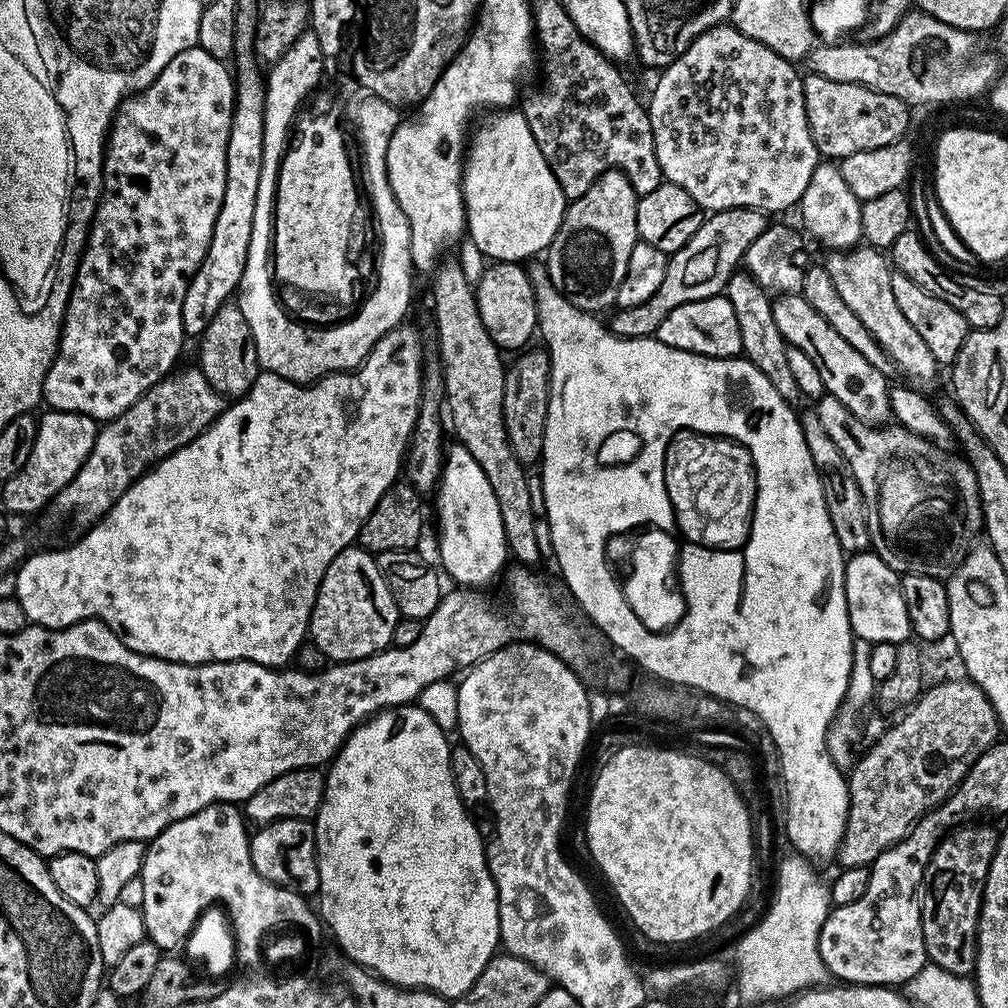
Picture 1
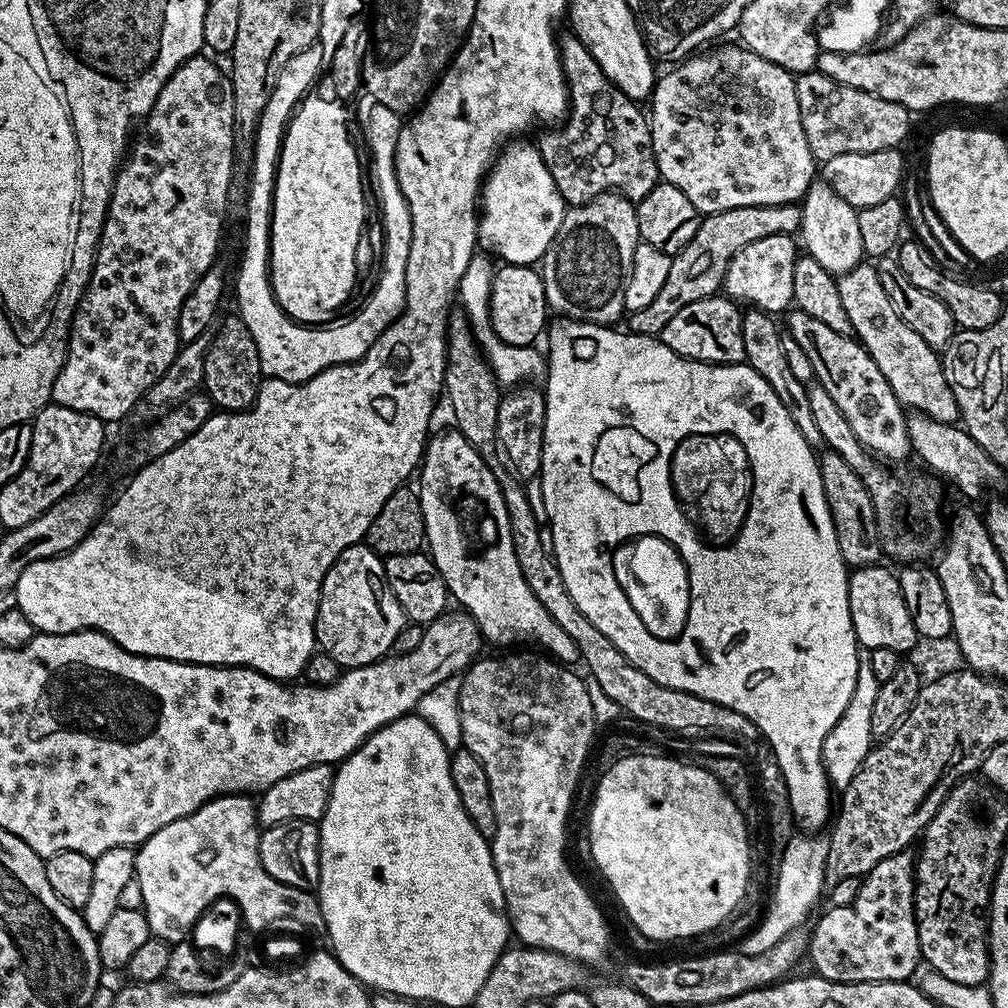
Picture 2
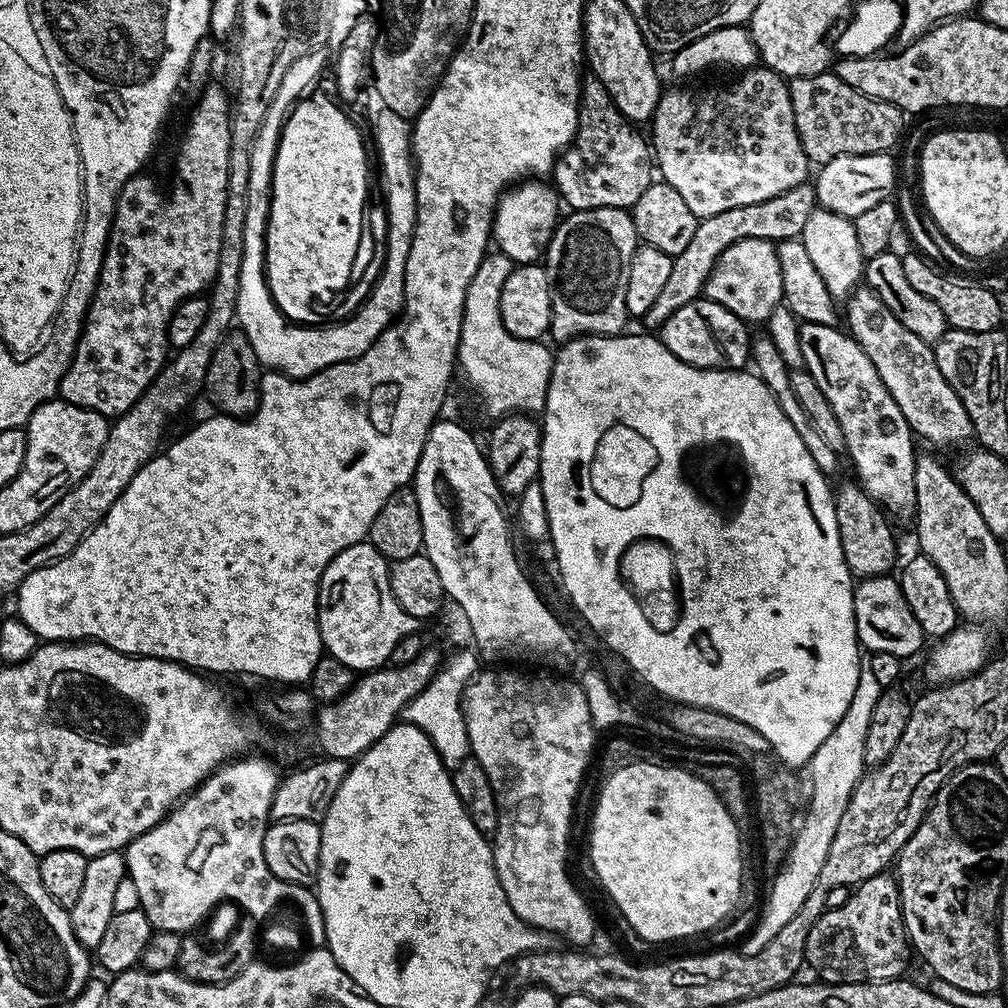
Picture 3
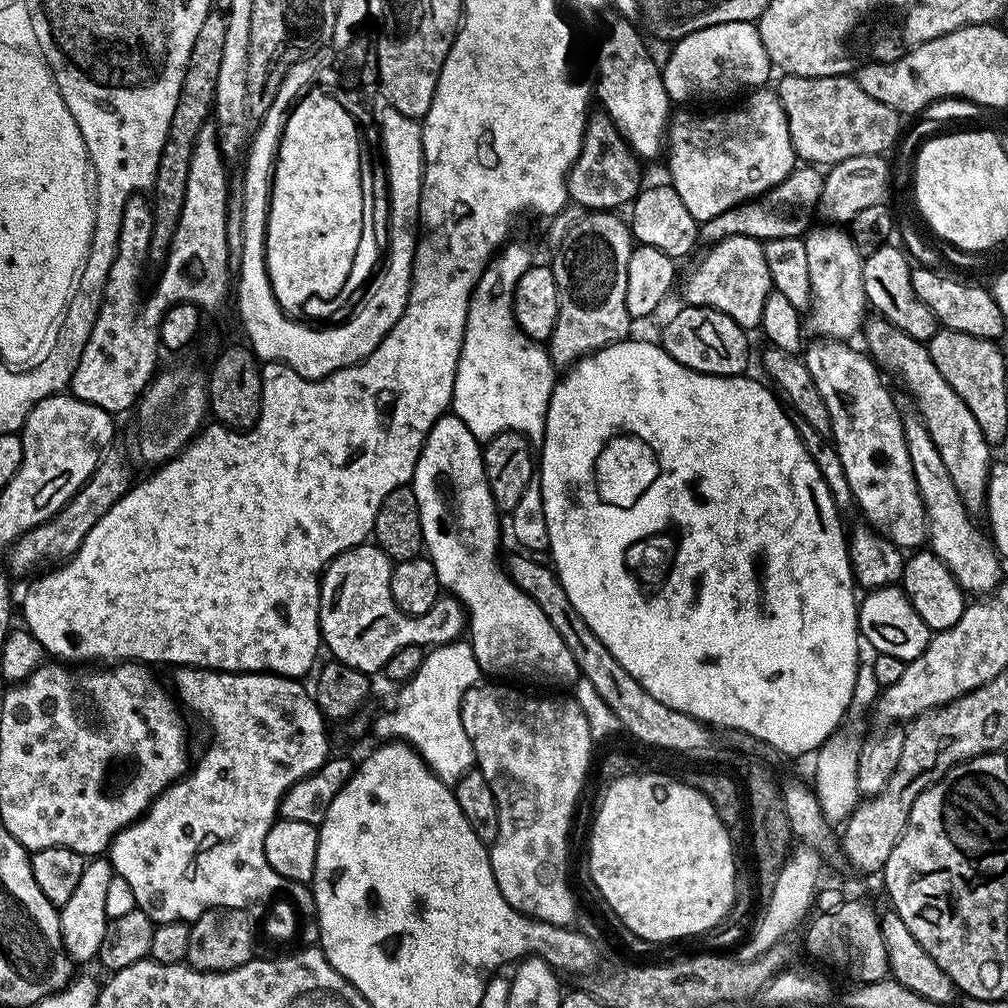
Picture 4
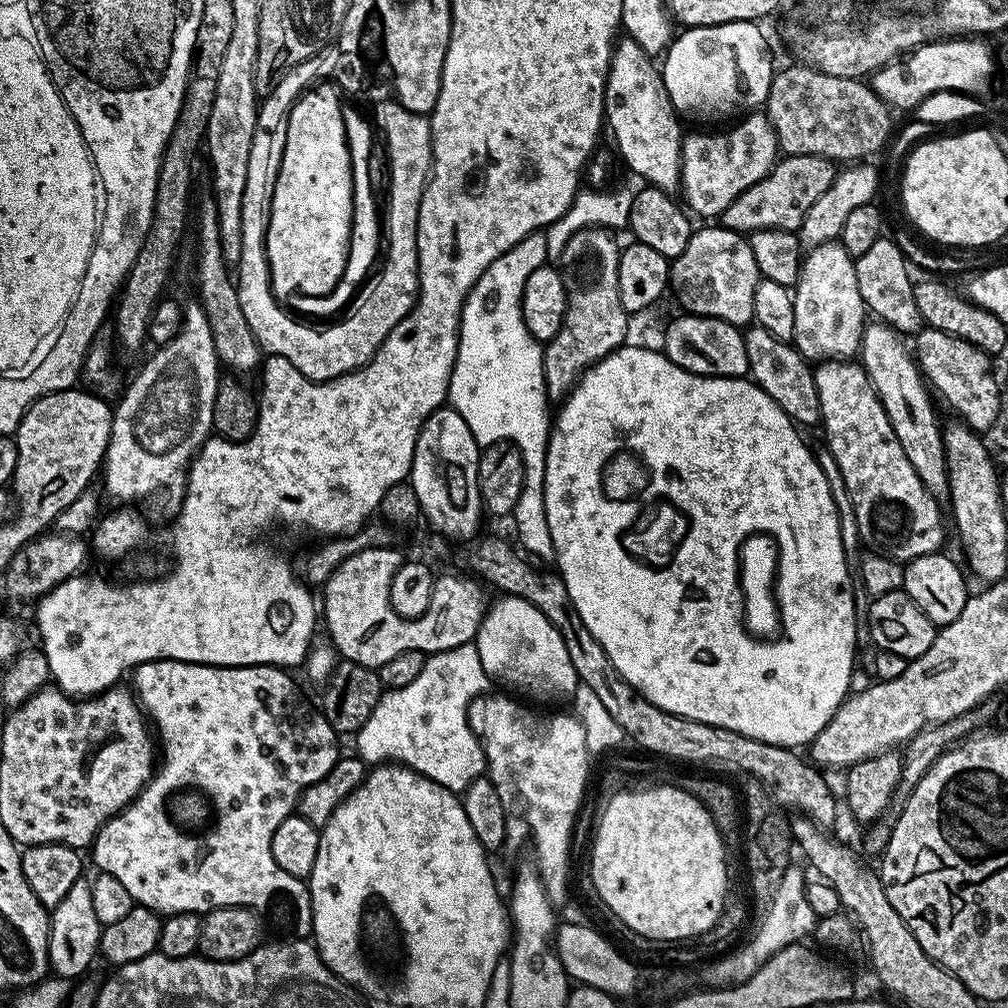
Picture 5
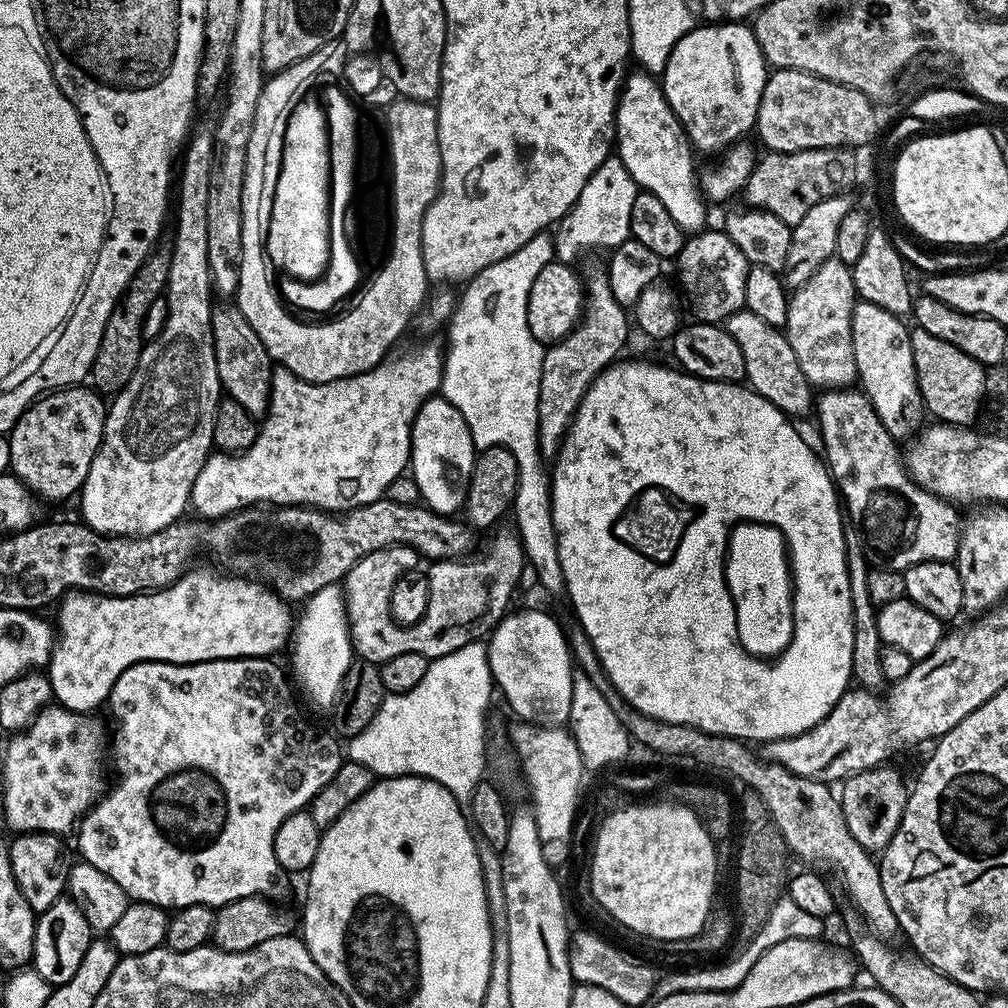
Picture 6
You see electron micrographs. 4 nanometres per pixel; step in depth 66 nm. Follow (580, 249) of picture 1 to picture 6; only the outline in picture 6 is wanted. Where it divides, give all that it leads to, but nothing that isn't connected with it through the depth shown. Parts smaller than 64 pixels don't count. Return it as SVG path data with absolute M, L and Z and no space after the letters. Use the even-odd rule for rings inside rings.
M592 254L587 258L581 259L578 264L578 275L580 283L584 286L584 310L580 320L576 323L575 328L569 336L564 336L557 340L545 351L542 358L542 382L538 386L538 446L541 457L554 458L560 452L560 443L563 442L568 428L572 425L572 420L576 416L578 406L586 394L586 390L596 377L604 369L609 368L612 364L617 363L620 351L625 351L627 334L630 329L630 316L626 311L625 305L620 304L614 298L614 290L610 290L608 281L608 265L603 259L599 260L599 255Z

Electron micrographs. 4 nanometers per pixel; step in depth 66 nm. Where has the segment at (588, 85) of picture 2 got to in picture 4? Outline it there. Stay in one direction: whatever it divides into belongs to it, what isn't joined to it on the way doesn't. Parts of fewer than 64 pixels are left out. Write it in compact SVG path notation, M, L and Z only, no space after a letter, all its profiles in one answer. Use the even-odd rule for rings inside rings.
M603 110L593 111L584 131L584 145L568 172L571 203L584 210L620 210L623 204L624 207L631 205L636 193L642 188L640 167L640 157L624 140L624 135L616 128L616 123L608 113Z

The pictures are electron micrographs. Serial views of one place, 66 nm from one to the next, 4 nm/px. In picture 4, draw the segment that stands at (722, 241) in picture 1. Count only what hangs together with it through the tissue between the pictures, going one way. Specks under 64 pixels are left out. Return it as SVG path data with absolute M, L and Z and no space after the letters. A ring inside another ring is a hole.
M798 166L782 182L778 182L769 192L760 197L734 206L718 218L703 221L698 228L701 241L715 242L727 236L749 236L758 241L777 240L778 238L803 237L809 231L816 204L822 196L825 173L816 166Z

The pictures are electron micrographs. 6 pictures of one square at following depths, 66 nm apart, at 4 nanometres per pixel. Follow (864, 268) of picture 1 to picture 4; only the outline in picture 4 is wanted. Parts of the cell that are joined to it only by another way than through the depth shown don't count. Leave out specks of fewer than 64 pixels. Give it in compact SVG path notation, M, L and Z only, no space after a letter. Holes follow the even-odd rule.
M869 319L863 325L863 336L873 361L881 369L889 368L900 375L905 390L912 395L912 400L920 411L917 412L919 420L926 426L930 438L934 438L934 446L938 446L938 454L946 465L950 478L954 478L954 486L969 512L983 513L986 508L988 473L994 455L992 456L993 449L987 438L982 434L982 426L978 426L974 414L970 414L970 406L966 406L966 402L962 402L962 398L954 394L950 382L946 382L942 374L938 374L938 366L934 366L934 358L930 358L927 347L921 341L910 338L910 334L895 328L889 320Z

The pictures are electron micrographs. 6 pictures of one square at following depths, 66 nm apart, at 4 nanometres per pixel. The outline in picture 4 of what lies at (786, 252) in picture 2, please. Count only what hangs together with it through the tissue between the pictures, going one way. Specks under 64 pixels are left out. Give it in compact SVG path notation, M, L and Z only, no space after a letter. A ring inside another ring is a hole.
M727 236L709 248L712 249L693 266L692 273L684 280L682 299L685 305L713 308L734 318L734 322L746 330L759 329L762 306L766 306L766 298L774 290L763 243L749 236Z

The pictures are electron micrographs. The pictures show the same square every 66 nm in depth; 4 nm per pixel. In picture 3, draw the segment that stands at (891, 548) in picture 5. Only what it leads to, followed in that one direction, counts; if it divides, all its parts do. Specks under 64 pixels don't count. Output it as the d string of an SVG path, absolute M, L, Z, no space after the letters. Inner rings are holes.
M827 324L800 326L800 345L804 368L818 382L818 390L826 394L838 426L842 426L844 452L856 467L854 473L864 493L897 525L904 524L916 515L916 491L914 490L914 462L917 449L912 449L914 433L906 422L898 402L890 398L890 390L878 378L874 362L866 358L862 346L847 331Z

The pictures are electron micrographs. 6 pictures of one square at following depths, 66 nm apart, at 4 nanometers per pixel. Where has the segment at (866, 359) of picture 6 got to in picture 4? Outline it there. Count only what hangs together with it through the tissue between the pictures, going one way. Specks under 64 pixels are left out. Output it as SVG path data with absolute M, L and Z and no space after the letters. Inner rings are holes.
M919 418L904 420L904 437L906 438L906 454L910 454L910 466L914 470L914 482L918 486L918 494L924 503L924 513L928 519L928 540L930 551L941 560L954 574L965 593L991 594L1001 583L1000 563L991 539L980 533L975 524L973 513L969 512L964 500L954 486L954 478L950 478L946 465L938 454L938 446L934 446L934 438L926 430Z

